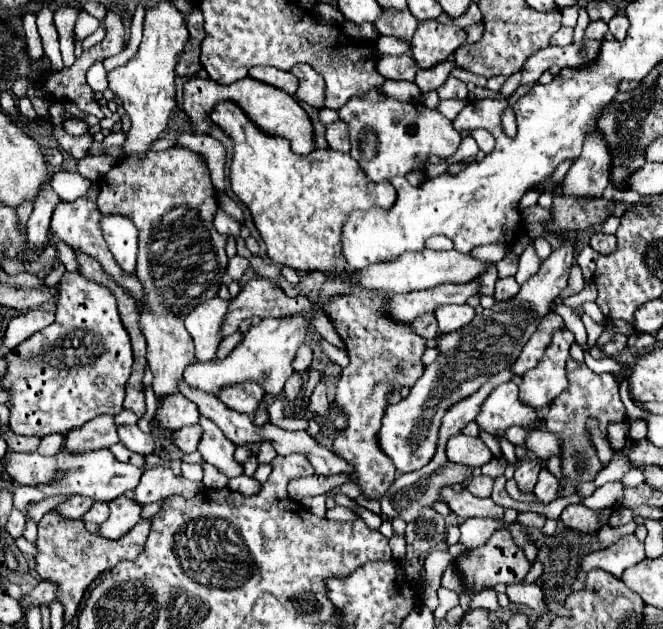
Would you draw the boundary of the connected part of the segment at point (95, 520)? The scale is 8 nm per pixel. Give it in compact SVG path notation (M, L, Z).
M94 502L92 508L82 516L84 526L88 532L96 532L96 528L108 518L108 504L106 502Z

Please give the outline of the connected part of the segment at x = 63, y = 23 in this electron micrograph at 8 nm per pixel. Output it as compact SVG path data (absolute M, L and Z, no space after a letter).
M64 6L64 8L58 8L56 14L54 14L54 24L58 28L58 34L60 34L60 46L62 46L62 58L64 58L64 66L72 66L76 56L74 56L74 24L76 24L76 18L78 18L78 8L70 8L70 6Z

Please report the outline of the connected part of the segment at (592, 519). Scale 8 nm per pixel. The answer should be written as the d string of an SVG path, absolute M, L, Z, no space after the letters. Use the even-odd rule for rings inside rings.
M572 504L568 506L560 520L564 522L564 526L568 528L574 528L574 530L580 530L580 532L590 532L590 534L596 534L598 531L598 512L596 510L590 510L582 504Z

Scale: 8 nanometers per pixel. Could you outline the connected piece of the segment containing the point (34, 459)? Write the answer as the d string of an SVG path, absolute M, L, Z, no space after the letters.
M6 452L6 472L16 484L36 486L44 480L56 480L60 472L56 472L54 456L40 456L38 452Z

